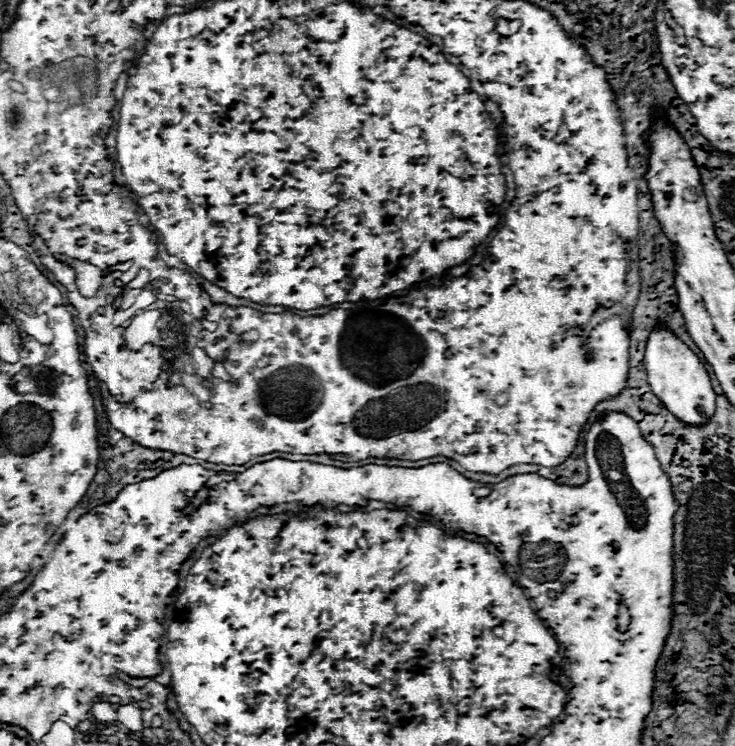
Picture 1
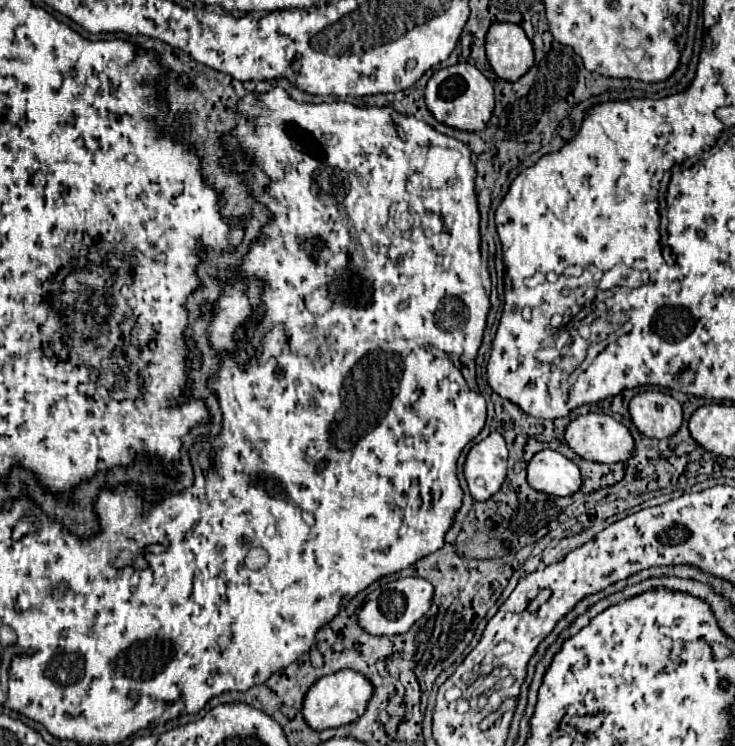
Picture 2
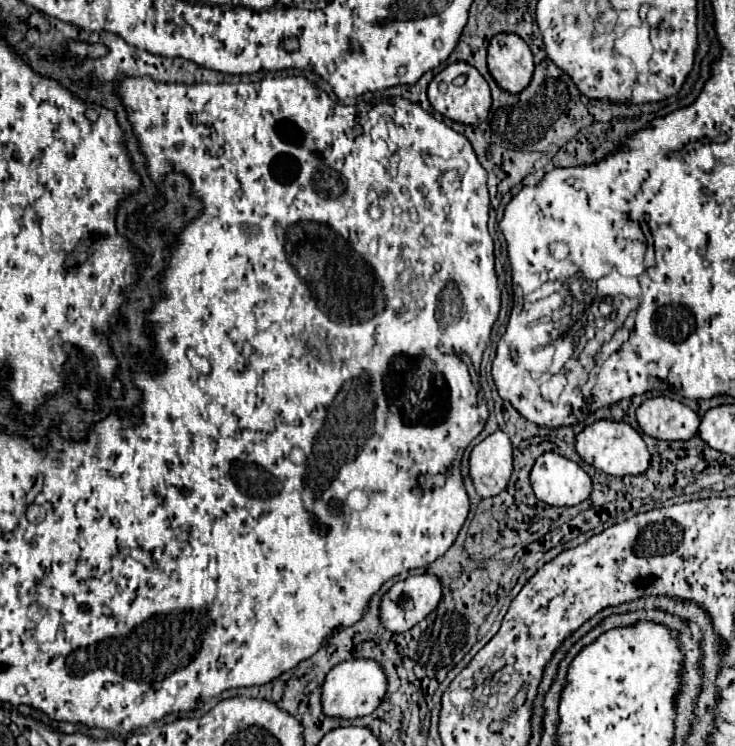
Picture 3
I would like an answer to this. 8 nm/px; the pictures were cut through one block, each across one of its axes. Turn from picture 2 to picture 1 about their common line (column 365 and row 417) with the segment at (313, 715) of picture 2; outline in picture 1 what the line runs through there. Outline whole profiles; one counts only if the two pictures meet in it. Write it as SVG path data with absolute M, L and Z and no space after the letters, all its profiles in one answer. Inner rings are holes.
M660 328L654 330L648 344L646 344L646 374L648 384L652 392L658 396L658 400L686 426L704 426L716 412L716 394L712 390L710 376L704 368L704 364L698 360L698 356L680 342L670 330Z

